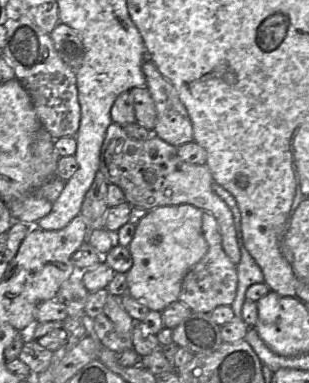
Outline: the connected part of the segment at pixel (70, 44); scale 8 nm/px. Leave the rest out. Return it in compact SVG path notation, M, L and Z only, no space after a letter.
M59 22L49 35L59 57L76 74L84 57L84 47L79 34Z

